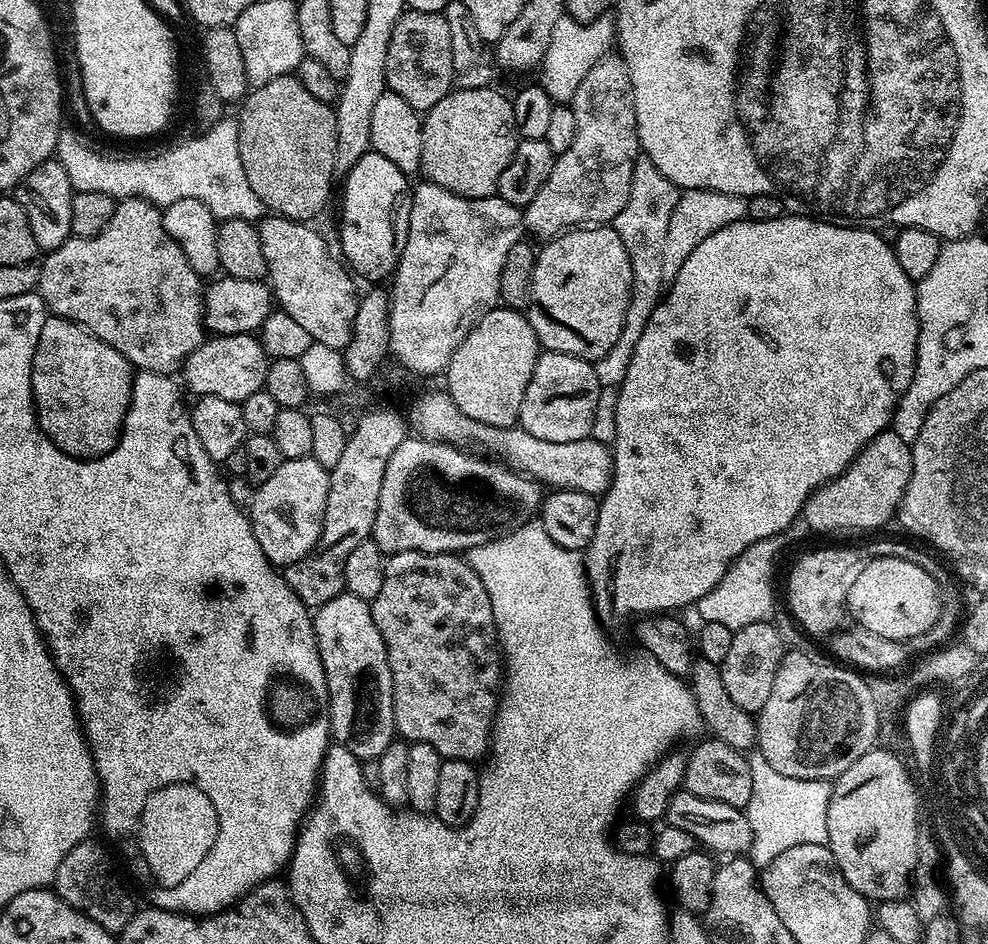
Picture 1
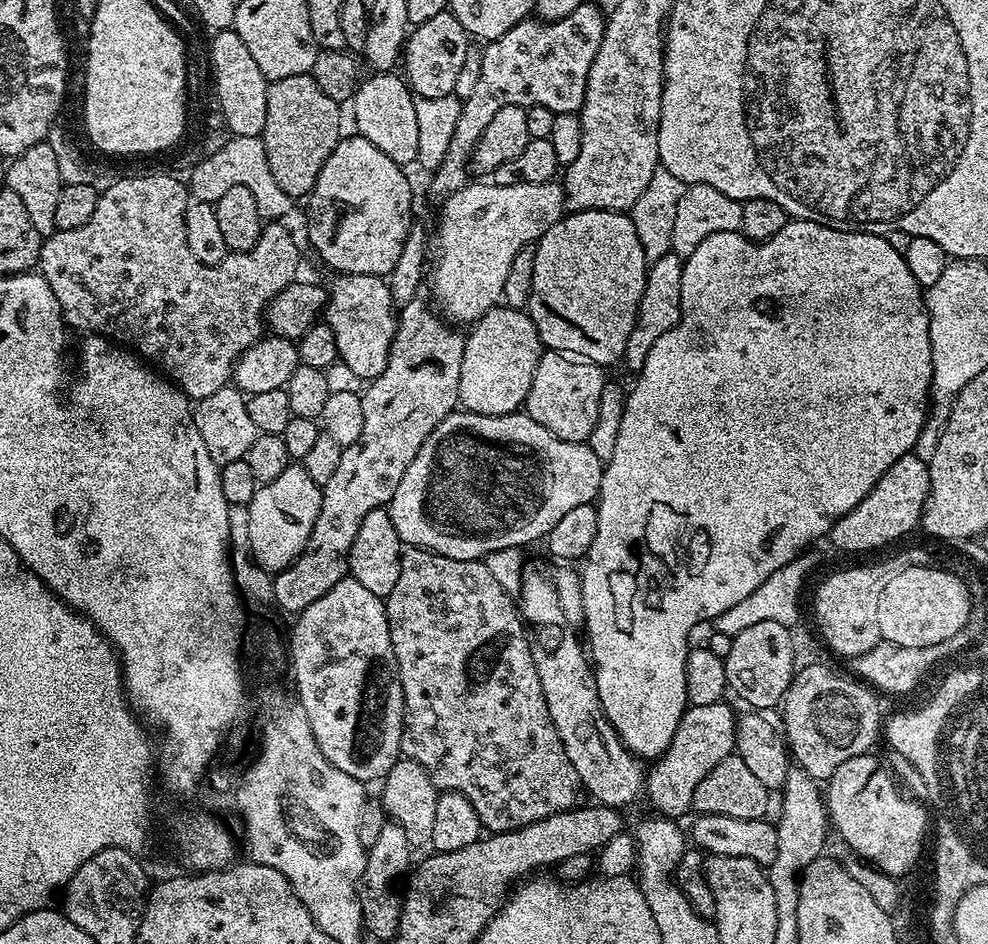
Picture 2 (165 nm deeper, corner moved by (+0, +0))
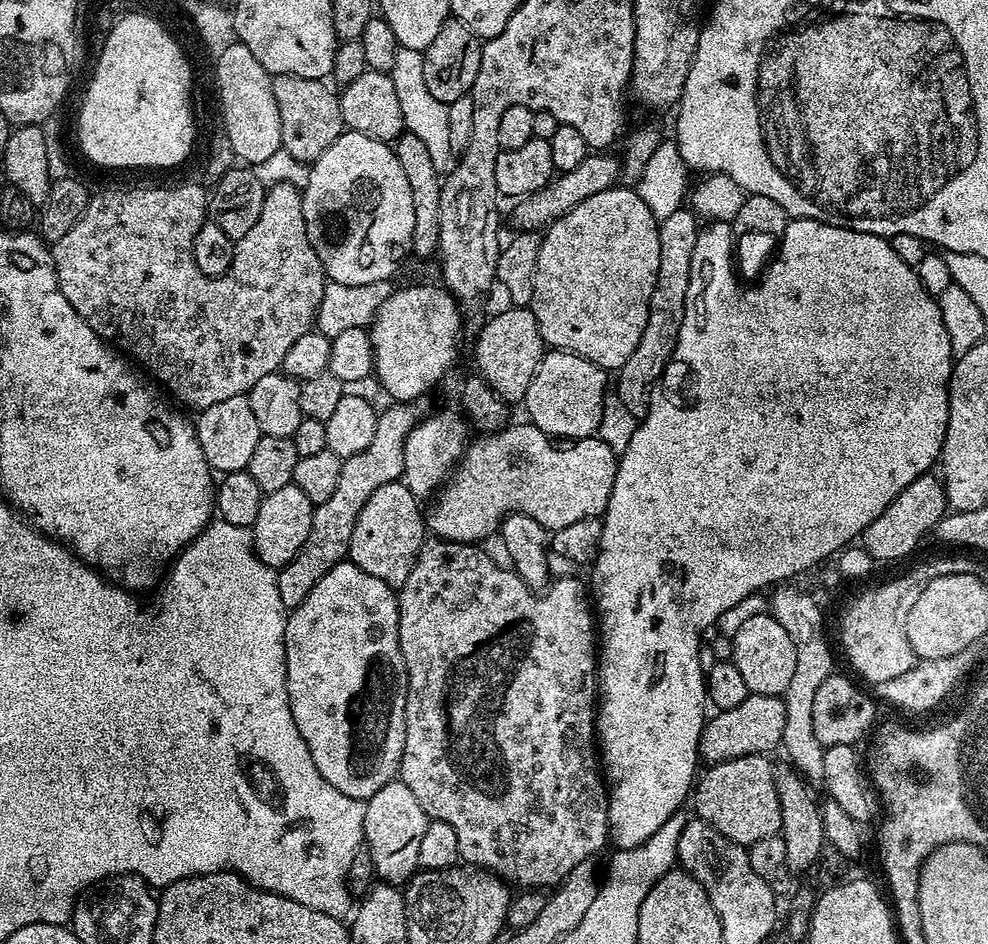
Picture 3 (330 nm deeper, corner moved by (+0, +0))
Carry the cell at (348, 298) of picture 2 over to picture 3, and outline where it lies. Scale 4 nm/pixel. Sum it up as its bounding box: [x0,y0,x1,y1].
[368,284,462,402]

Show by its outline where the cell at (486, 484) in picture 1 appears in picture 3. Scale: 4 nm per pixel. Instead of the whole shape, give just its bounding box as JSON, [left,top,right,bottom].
[426,422,618,544]

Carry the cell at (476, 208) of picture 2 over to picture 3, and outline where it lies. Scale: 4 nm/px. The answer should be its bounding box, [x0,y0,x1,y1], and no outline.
[512,154,622,229]

